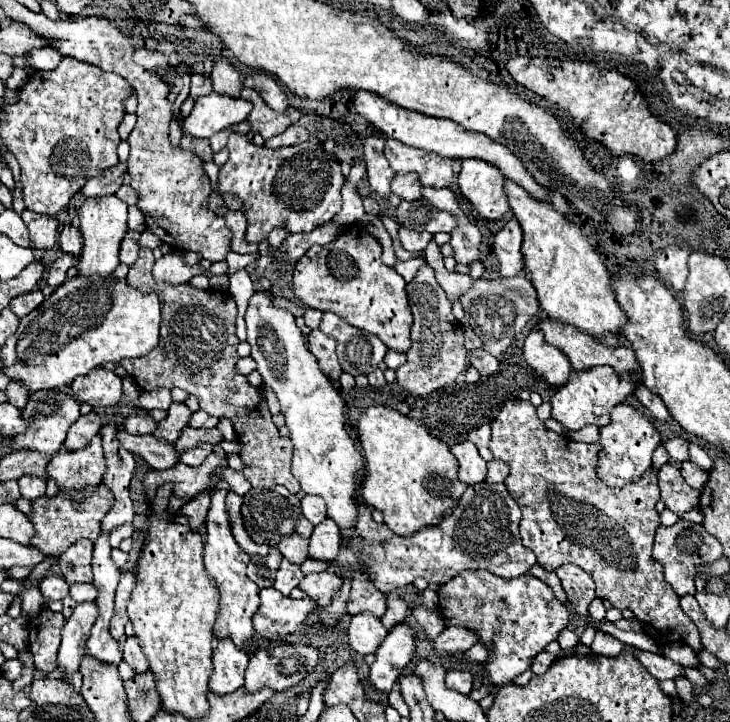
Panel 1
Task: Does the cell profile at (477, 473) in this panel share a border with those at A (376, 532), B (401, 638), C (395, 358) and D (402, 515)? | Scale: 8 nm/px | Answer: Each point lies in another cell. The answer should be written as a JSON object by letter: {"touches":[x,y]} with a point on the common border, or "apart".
{"A":{"touches":[476,483]},"B":"apart","C":"apart","D":{"touches":[458,467]}}

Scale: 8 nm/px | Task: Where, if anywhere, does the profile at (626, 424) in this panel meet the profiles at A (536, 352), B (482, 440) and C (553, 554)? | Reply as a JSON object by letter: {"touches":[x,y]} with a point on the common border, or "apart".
{"A":"apart","B":"apart","C":{"touches":[613,484]}}

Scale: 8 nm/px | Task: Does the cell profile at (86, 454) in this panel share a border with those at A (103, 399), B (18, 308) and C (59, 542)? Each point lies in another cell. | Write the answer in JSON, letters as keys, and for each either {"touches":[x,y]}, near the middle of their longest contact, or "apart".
{"A":"apart","B":"apart","C":{"touches":[82,487]}}

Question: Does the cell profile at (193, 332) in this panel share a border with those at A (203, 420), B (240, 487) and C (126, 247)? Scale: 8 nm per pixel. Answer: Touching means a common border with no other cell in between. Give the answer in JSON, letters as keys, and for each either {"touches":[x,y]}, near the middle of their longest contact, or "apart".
{"A":{"touches":[209,413]},"B":{"touches":[246,479]},"C":{"touches":[136,259]}}

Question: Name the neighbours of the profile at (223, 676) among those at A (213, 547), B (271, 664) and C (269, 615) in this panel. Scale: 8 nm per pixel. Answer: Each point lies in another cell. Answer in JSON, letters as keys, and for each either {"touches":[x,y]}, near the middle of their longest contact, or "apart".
{"A":{"touches":[232,640]},"B":{"touches":[245,670]},"C":"apart"}

